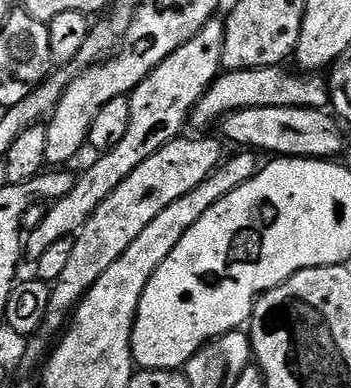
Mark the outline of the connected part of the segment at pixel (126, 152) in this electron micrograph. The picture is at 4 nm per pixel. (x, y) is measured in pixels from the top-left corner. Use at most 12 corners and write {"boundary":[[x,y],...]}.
{"boundary":[[214,18],[128,97],[123,142],[48,205],[23,252],[76,237],[151,154],[178,139],[223,71]]}

